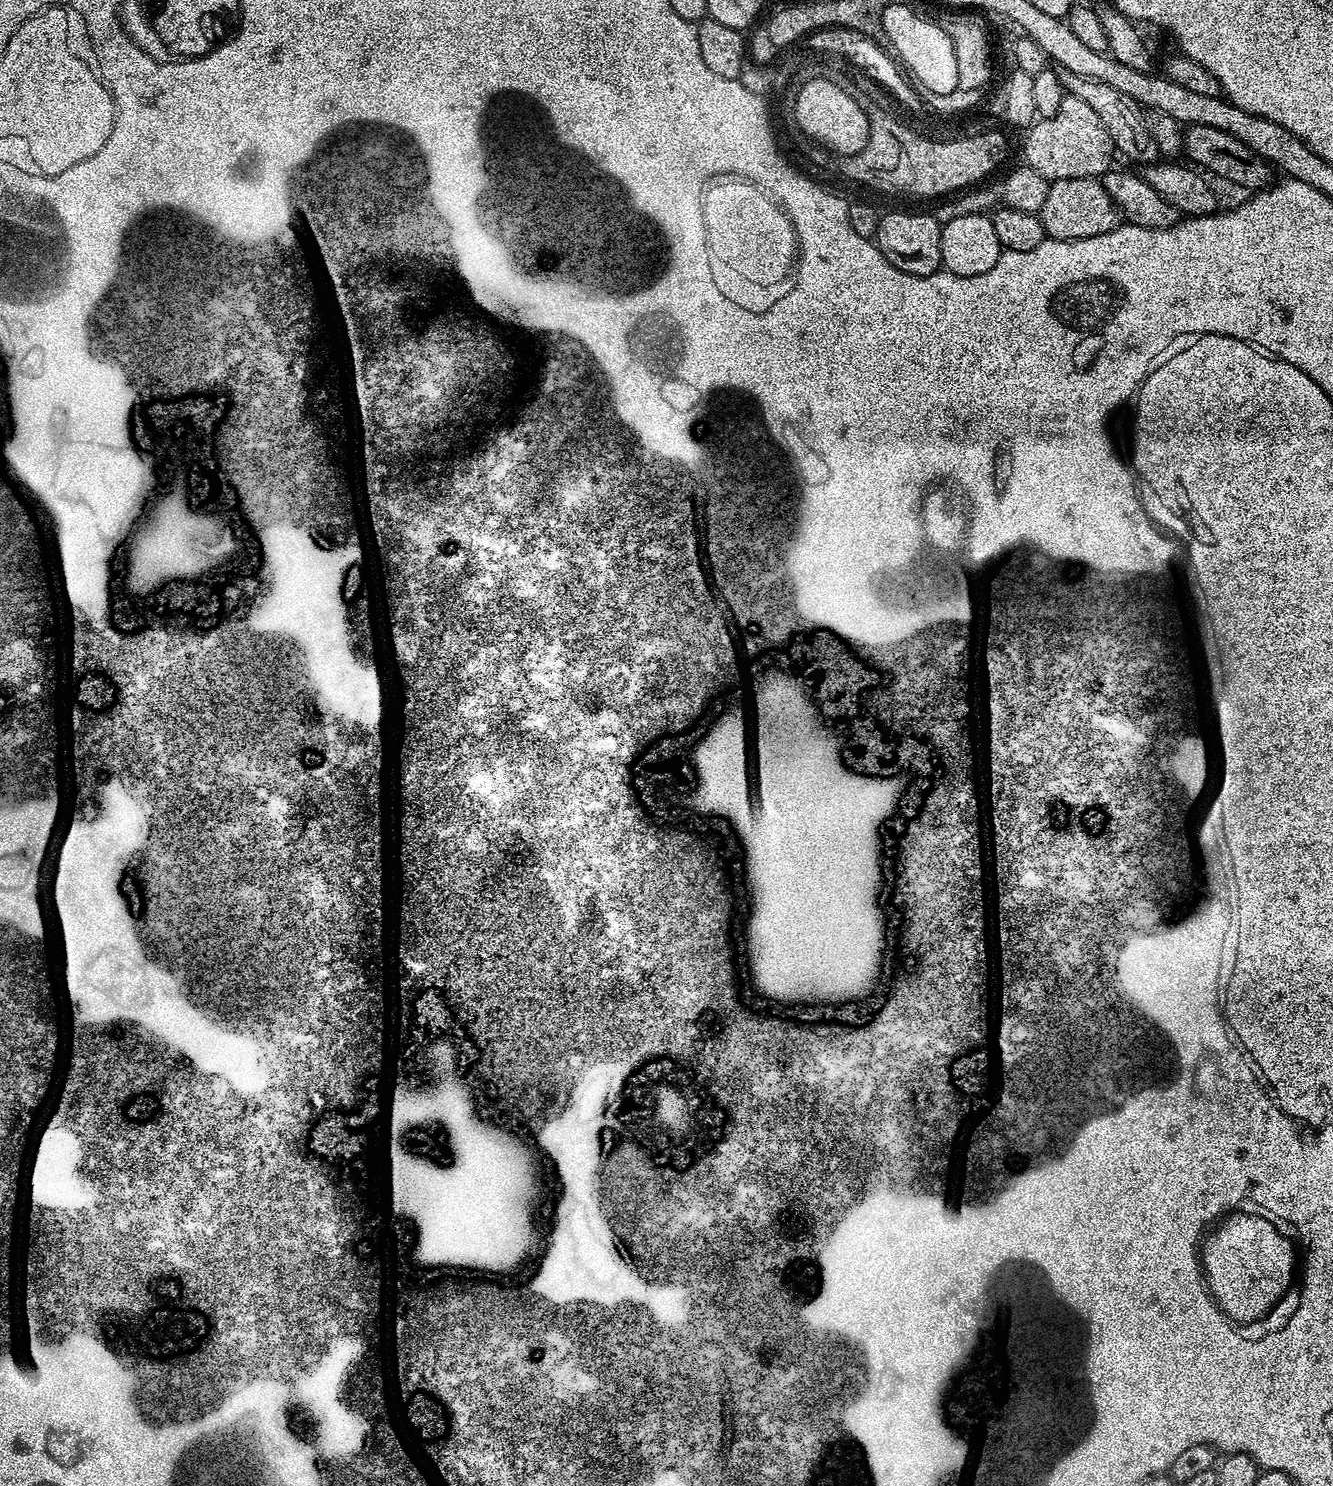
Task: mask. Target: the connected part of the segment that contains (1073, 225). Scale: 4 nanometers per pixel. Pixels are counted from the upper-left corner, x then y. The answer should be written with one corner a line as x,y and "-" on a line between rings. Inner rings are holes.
1066,178
1049,183
1046,202
1038,213
1044,234
1050,240
1081,240
1106,234
1120,227
1122,217
1114,206
1110,194
1096,178

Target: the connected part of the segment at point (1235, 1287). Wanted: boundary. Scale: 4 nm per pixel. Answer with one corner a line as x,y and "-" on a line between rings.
1248,1210
1223,1217
1205,1235
1200,1252
1206,1287
1212,1299
1221,1313
1237,1325
1262,1319
1287,1294
1298,1272
1297,1245
1293,1241
1292,1245
1267,1215
1244,1211

